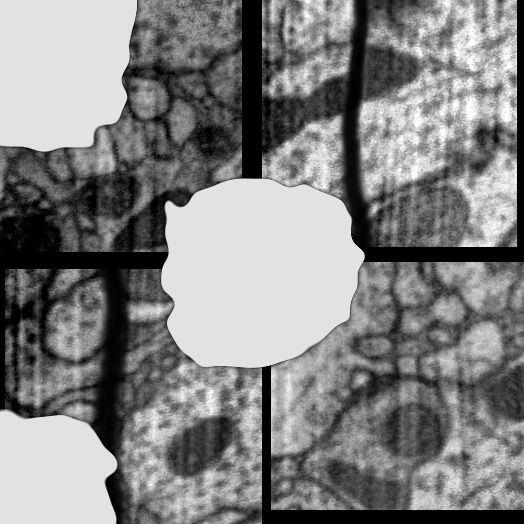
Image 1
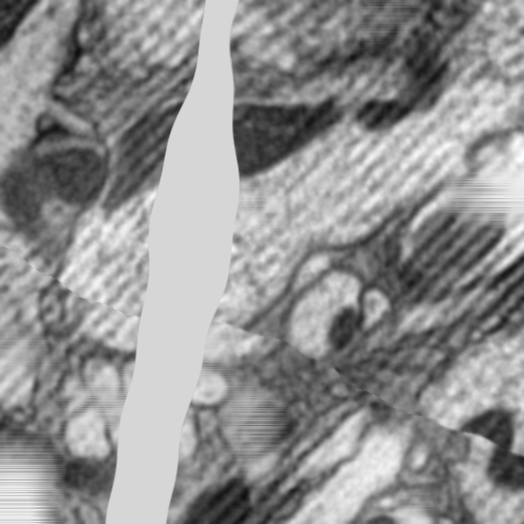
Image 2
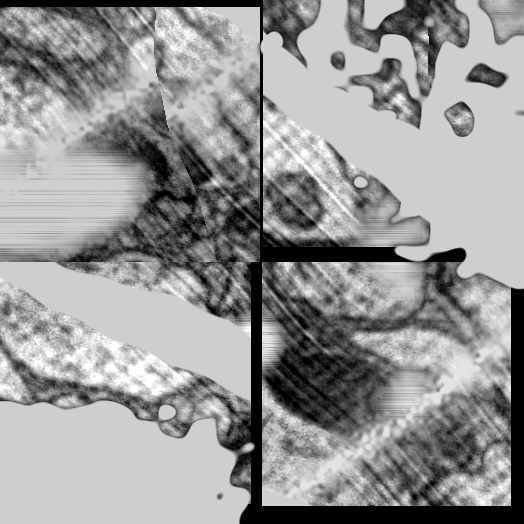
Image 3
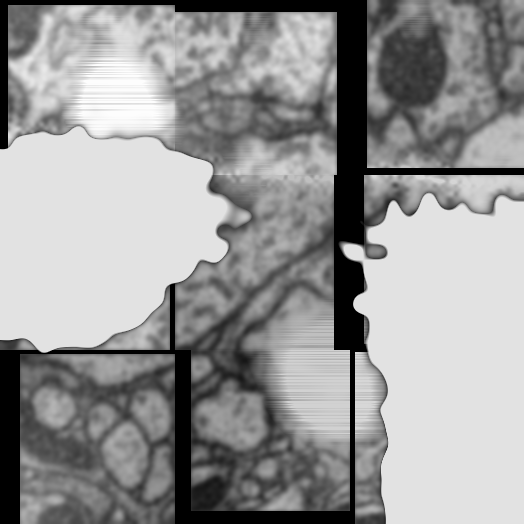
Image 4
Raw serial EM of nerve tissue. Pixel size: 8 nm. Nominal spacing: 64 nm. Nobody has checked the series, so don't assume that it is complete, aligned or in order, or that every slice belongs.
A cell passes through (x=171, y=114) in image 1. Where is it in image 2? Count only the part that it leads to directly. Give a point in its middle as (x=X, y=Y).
(x=231, y=435)

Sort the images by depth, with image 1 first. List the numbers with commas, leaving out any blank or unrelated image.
1, 2, 3, 4

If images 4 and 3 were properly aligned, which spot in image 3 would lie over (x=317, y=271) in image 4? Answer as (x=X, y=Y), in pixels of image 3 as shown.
(x=199, y=57)

